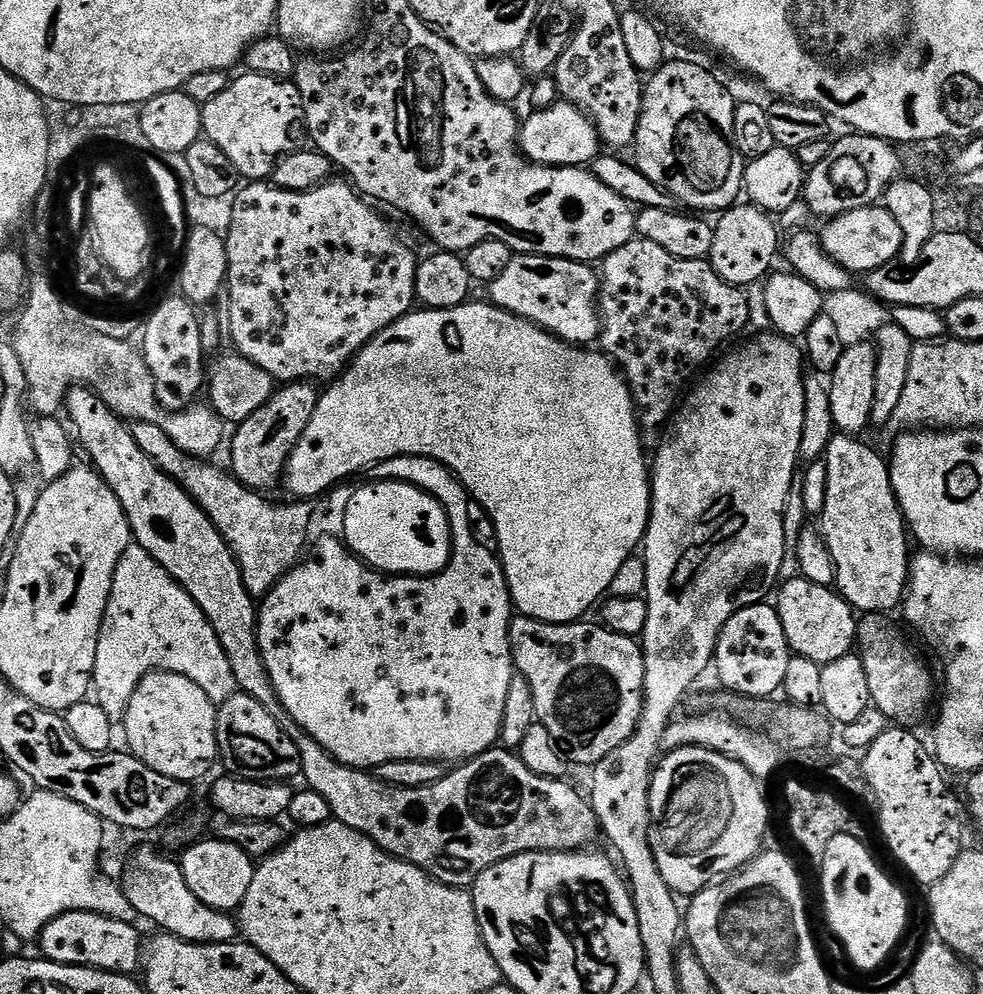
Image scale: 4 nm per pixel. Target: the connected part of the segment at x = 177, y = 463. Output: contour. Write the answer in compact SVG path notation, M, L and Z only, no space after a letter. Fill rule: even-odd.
M135 421L131 425L134 442L146 453L146 458L150 458L167 476L174 478L190 494L190 498L207 514L210 522L214 522L216 529L222 534L222 538L230 546L238 566L242 570L242 582L246 590L253 598L263 598L268 595L279 580L286 575L291 568L296 567L301 561L304 529L309 529L309 508L301 505L295 506L293 502L286 504L275 504L272 500L267 500L267 495L253 492L242 482L238 482L231 471L219 468L216 464L208 464L207 459L199 456L192 456L184 452L170 440L166 431L159 428L154 422Z

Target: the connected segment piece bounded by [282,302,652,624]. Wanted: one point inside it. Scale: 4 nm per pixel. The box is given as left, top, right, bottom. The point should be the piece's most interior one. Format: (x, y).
(546, 433)

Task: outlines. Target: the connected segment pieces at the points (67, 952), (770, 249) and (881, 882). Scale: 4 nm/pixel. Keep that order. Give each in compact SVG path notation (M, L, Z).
M66 912L54 918L41 930L38 939L39 955L55 964L69 964L79 968L97 968L132 976L142 968L142 940L137 925L114 921L92 912Z
M748 202L737 203L727 209L720 218L721 220L715 221L714 224L714 242L710 257L712 269L728 284L759 285L773 271L776 247L779 249L782 244L782 238L780 240L779 234L776 233L776 224L772 221L775 219L763 208L755 207Z
M838 834L838 838L830 838L830 846L826 846L820 868L820 888L824 891L824 916L832 927L834 935L840 939L846 955L852 959L856 968L864 972L872 972L892 951L896 943L904 936L908 928L908 900L904 892L880 869L878 861L872 857L867 843L858 838L850 838L850 834Z

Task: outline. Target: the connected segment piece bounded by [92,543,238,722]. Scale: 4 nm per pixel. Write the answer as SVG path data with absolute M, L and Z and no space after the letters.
M132 543L122 554L118 570L114 570L114 582L104 621L100 627L96 665L92 671L94 700L102 706L102 710L106 710L106 718L114 722L123 721L124 712L135 688L142 682L144 676L152 672L185 675L195 685L200 686L217 706L238 692L234 670L230 670L230 658L226 658L226 650L222 650L218 634L214 634L214 626L210 626L198 602L194 602L194 598L186 594L183 586L165 568L158 566L158 562L154 562L154 558L150 558L150 554L142 550L142 546Z

